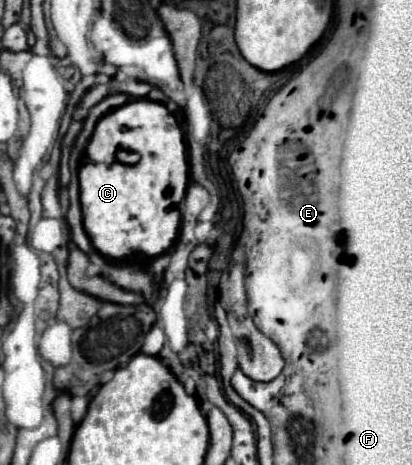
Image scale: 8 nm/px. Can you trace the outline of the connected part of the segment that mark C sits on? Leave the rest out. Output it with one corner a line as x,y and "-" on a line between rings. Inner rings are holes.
132,100
100,118
86,146
86,162
84,168
80,168
78,178
84,230
102,256
108,260
134,260
136,254
154,258
172,246
180,228
178,204
184,200
188,186
188,160
183,131
164,104
152,100
-
118,150
138,152
140,160
136,164
124,164
116,158

